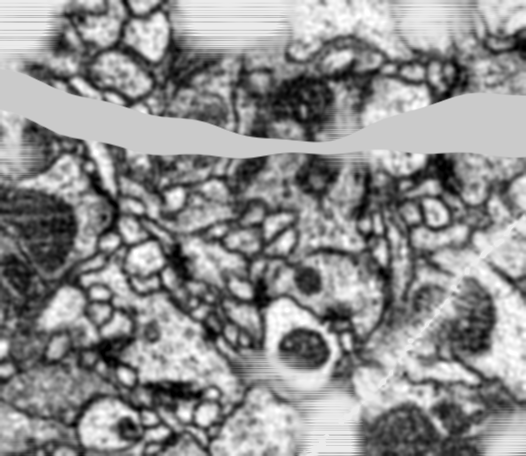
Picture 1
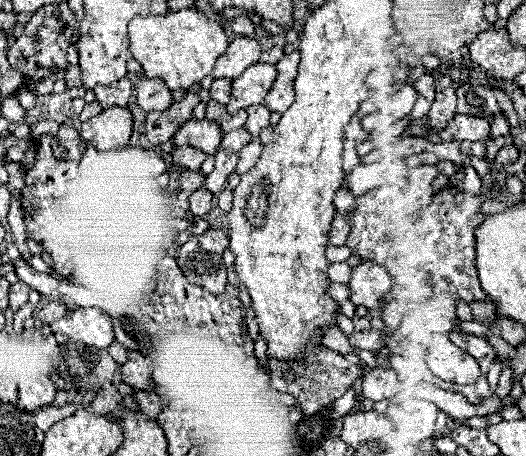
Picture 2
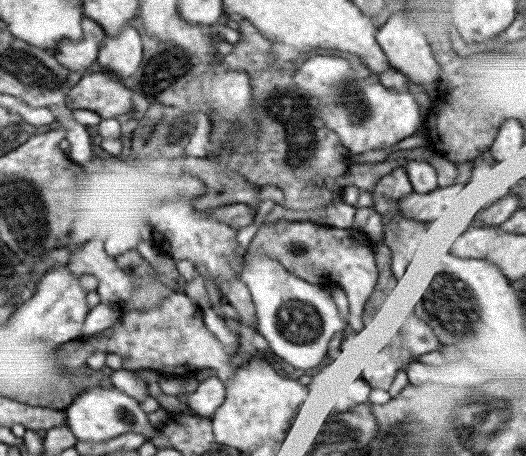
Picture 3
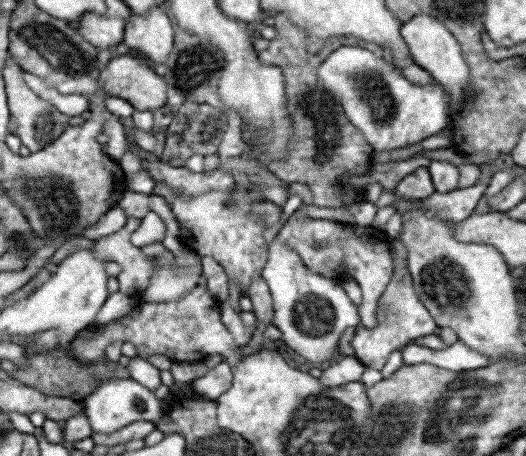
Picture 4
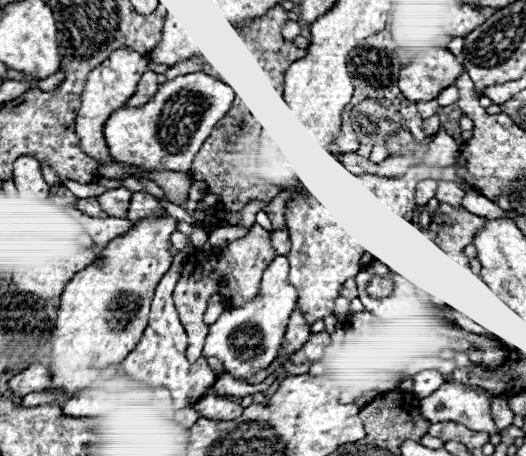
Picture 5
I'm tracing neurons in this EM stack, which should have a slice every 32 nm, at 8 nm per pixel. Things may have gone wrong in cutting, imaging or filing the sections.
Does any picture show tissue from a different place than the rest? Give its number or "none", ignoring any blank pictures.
2

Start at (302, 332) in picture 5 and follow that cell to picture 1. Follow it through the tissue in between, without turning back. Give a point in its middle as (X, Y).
(245, 316)

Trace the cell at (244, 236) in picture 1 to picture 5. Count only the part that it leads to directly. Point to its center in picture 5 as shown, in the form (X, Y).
(280, 240)

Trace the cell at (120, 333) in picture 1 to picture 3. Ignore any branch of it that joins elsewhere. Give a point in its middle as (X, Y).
(102, 317)

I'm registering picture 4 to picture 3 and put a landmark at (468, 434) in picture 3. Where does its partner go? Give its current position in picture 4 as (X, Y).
(458, 418)

